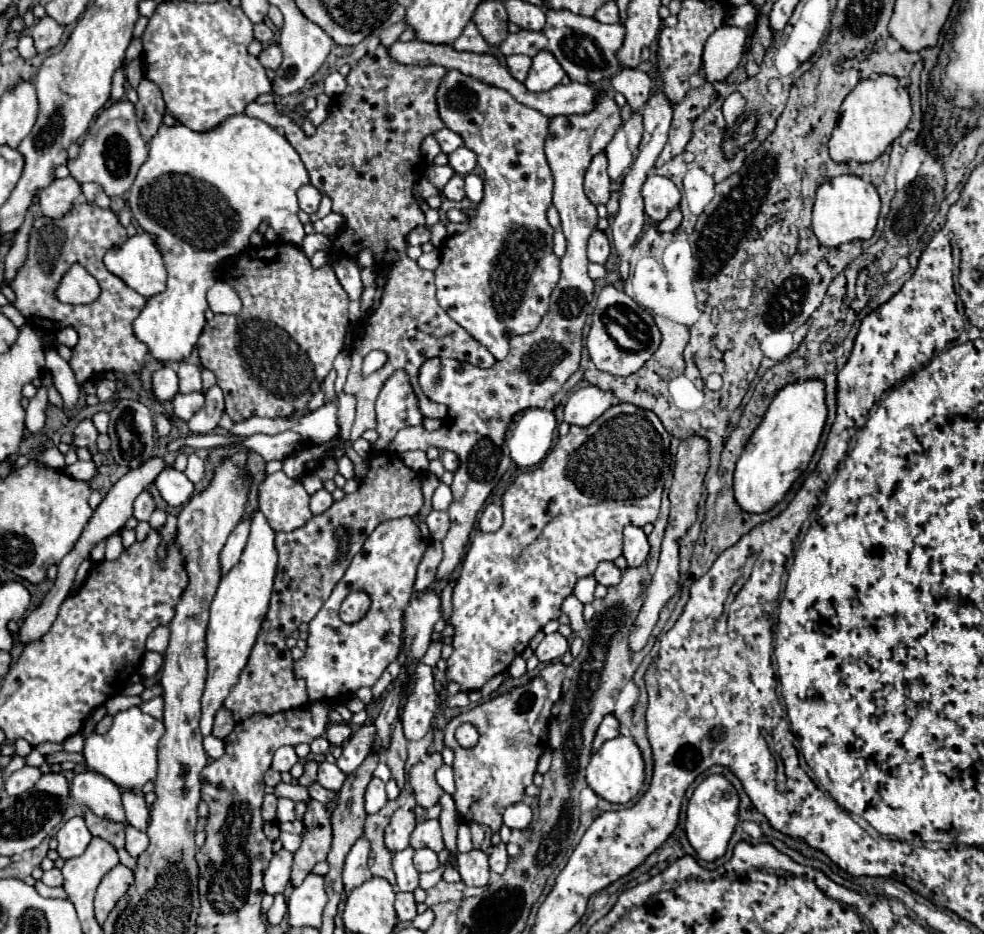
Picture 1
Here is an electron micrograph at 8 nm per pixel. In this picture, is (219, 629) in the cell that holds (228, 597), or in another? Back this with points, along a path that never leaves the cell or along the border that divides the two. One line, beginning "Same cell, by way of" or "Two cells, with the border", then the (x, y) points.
Same cell, by way of (230, 617)

